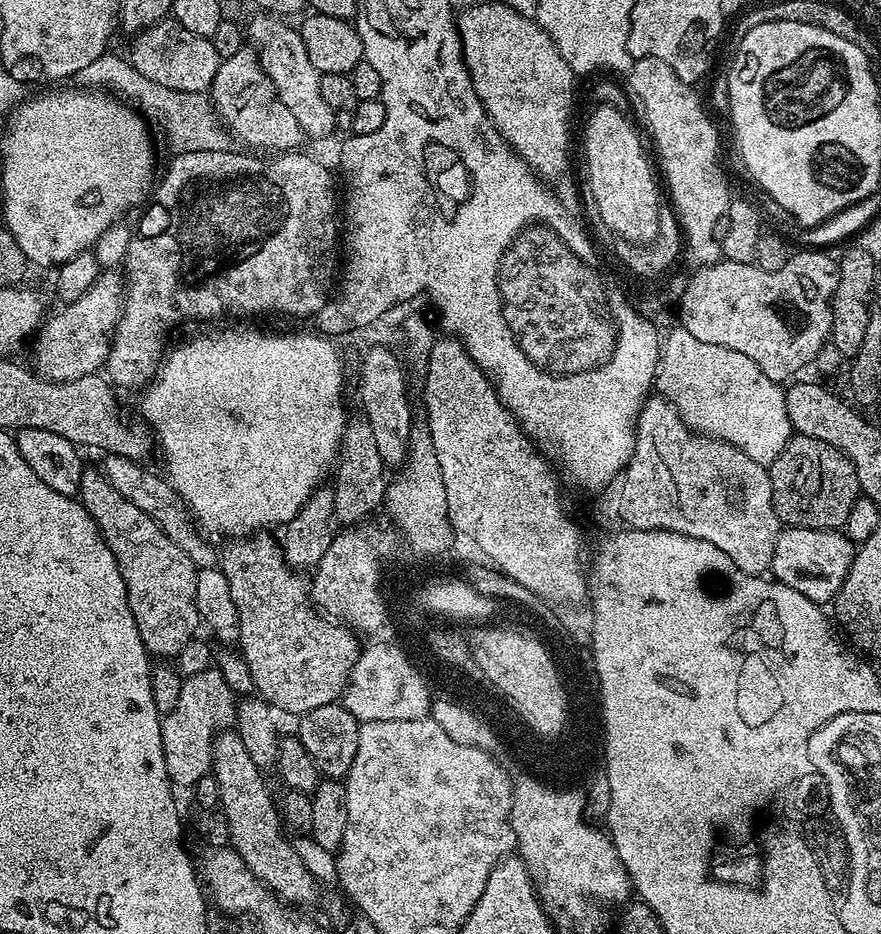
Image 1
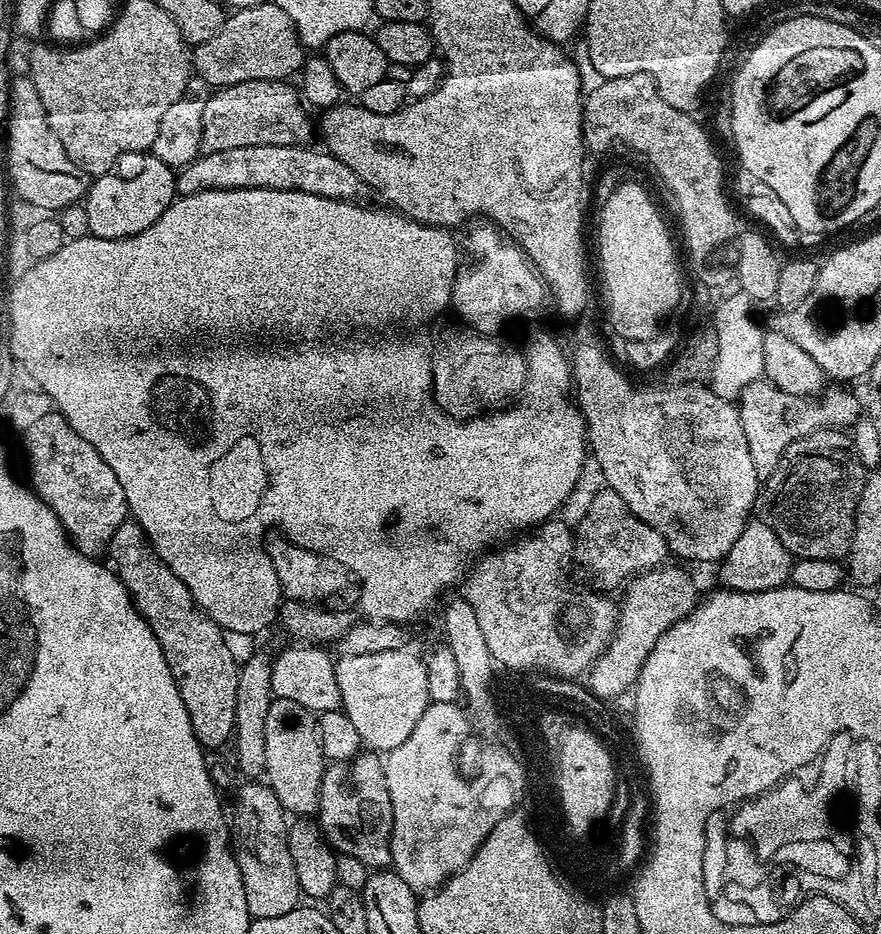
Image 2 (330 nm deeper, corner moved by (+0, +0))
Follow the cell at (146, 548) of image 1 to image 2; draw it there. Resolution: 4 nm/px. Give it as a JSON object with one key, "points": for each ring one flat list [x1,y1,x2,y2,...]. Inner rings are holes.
{"points":[[135,519,124,520,122,526,114,530,111,556,116,575,132,596,137,612,142,614,150,630,154,630,154,638,158,638,158,646,162,646,162,654,166,654,166,666,170,666,170,674,174,674,182,702,186,702,186,714,190,714,190,726,194,726,201,748,223,749,223,744,227,740,229,743,236,731,235,695,241,670,231,646,224,641,224,629,197,604,182,578,166,566]]}

